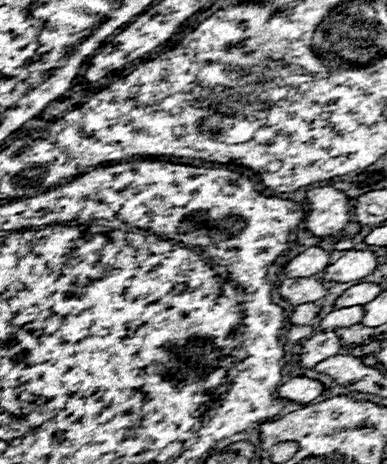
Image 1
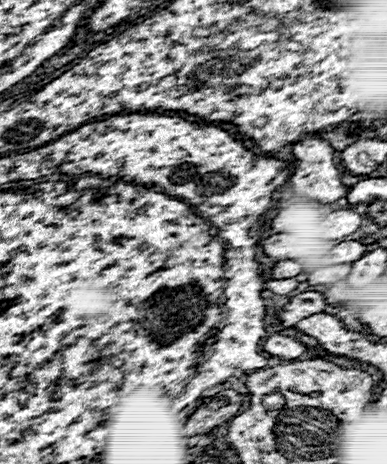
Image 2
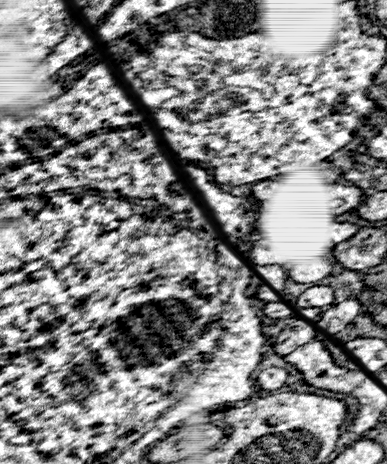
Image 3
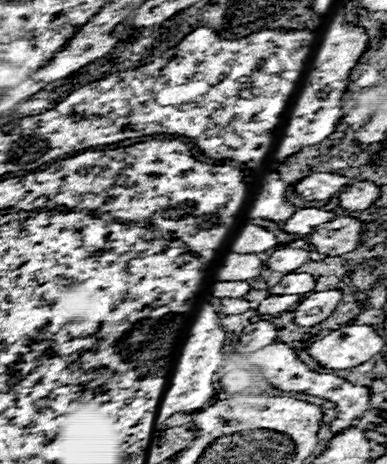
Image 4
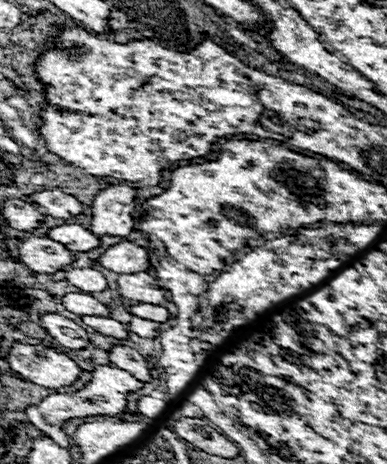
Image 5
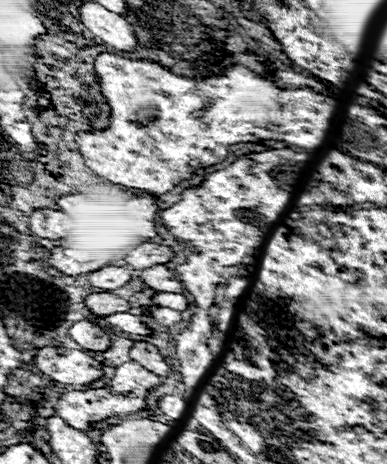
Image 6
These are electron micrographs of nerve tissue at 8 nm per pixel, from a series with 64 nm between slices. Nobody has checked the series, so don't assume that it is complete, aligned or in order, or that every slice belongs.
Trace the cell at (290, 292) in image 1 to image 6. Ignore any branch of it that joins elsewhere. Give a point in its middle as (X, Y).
(158, 278)

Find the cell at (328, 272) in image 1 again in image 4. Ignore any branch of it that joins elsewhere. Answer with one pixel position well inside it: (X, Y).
(286, 260)

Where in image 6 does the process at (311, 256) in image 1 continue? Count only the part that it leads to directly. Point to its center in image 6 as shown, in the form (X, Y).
(146, 255)

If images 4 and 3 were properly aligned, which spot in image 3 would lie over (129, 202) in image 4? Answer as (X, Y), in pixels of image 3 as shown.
(132, 183)

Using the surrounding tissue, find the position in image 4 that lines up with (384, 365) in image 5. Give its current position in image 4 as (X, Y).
(10, 377)

